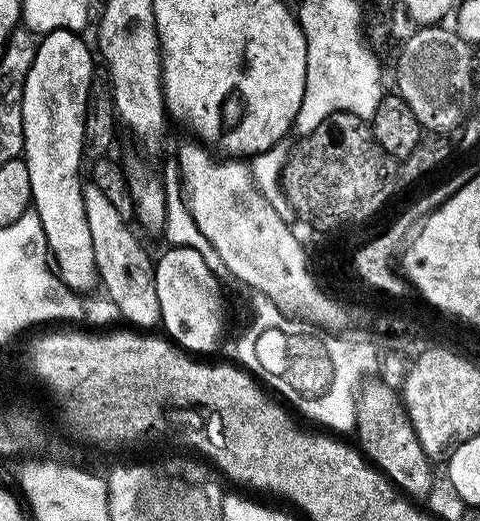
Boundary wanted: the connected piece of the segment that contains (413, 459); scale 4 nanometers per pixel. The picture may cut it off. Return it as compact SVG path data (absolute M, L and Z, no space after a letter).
M364 385L359 388L356 396L354 431L355 434L360 434L361 444L359 443L359 446L362 448L363 454L383 472L393 487L413 500L424 501L427 500L432 489L434 477L432 473L428 473L430 463L420 449L420 442L415 438L401 415L397 392L395 395L388 387Z

